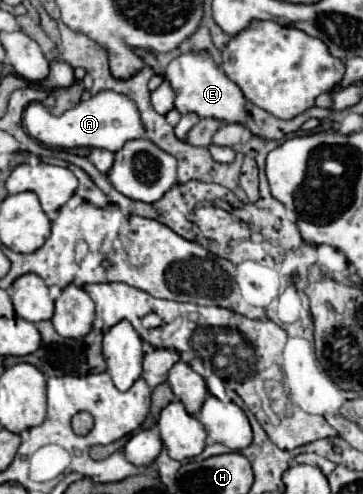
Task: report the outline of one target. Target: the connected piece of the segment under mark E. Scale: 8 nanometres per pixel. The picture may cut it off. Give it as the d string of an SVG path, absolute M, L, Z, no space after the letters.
M185 51L173 57L165 71L171 87L175 89L175 109L179 113L197 113L199 117L215 117L227 123L243 123L247 103L243 91L219 69L209 51Z

